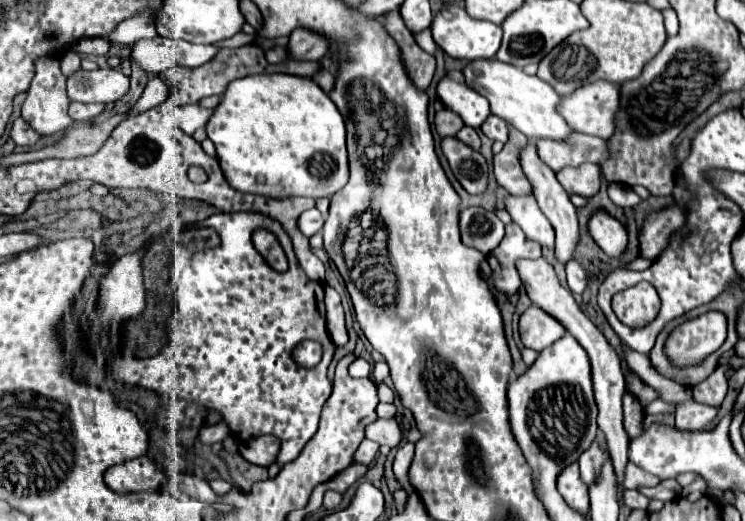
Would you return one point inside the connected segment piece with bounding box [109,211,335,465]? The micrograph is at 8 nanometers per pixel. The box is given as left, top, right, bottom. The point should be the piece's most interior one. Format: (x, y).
(236, 321)

